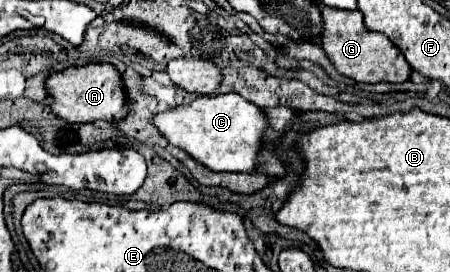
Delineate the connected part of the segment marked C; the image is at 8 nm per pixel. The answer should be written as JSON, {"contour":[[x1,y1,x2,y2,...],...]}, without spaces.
{"contour":[[237,93,227,95,201,95,189,105,179,105,153,117,155,127,175,147,187,151,195,161,203,163,211,171,233,171,233,173,255,173,259,149,263,145,265,129,269,119,263,109,245,101]]}

